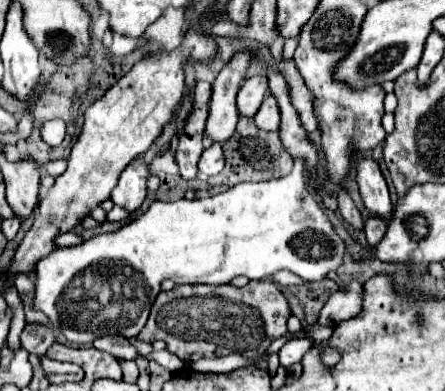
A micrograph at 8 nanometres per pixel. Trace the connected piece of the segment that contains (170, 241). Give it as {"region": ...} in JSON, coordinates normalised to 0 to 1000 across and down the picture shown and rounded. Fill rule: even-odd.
{"region":[[[661,407],[661,432],[652,448],[634,453],[634,458],[616,458],[616,463],[589,463],[589,468],[535,468],[526,478],[517,478],[512,488],[499,488],[490,499],[476,504],[454,504],[440,514],[422,514],[422,509],[404,509],[391,519],[364,519],[364,514],[346,514],[337,524],[337,535],[315,550],[310,560],[301,560],[297,570],[288,570],[283,581],[274,581],[261,596],[243,596],[243,601],[220,601],[198,611],[184,627],[171,632],[135,632],[121,647],[103,652],[85,678],[81,678],[81,698],[76,698],[76,724],[81,724],[81,760],[76,760],[76,785],[99,795],[108,806],[108,816],[117,816],[117,841],[144,852],[144,862],[157,877],[171,882],[193,882],[207,877],[207,867],[216,862],[234,862],[234,857],[274,857],[274,862],[306,862],[319,836],[333,821],[337,806],[337,785],[351,765],[351,754],[360,749],[360,719],[364,714],[387,714],[396,729],[440,729],[440,724],[476,724],[476,729],[494,729],[494,724],[517,724],[526,708],[548,703],[557,714],[602,714],[611,708],[620,693],[629,688],[647,688],[665,703],[674,703],[688,719],[724,719],[733,708],[733,698],[755,693],[760,678],[769,673],[769,652],[773,652],[773,616],[751,596],[751,581],[737,560],[737,545],[719,529],[715,509],[692,499],[692,488],[683,483],[683,458],[679,458],[679,407]]]}

